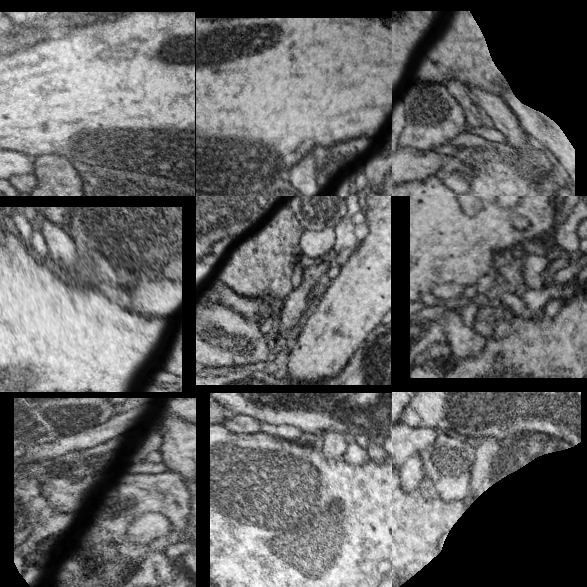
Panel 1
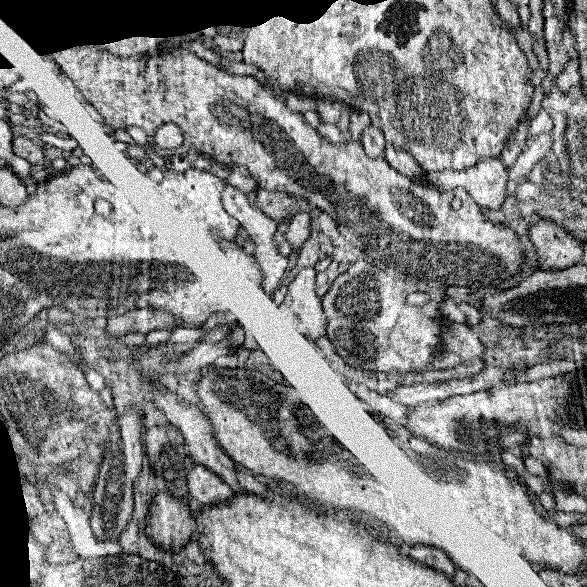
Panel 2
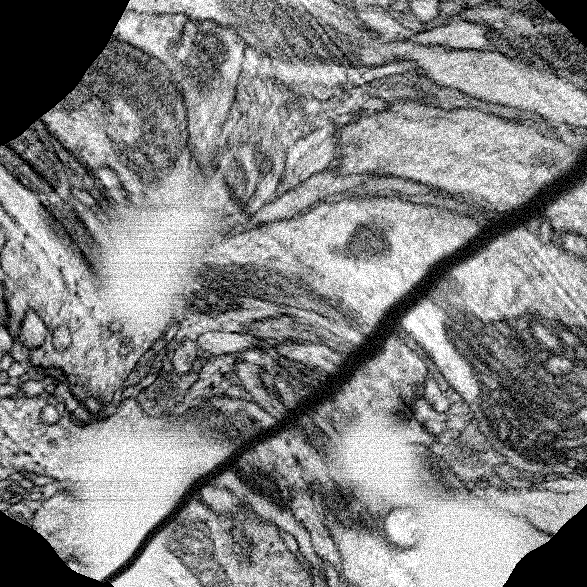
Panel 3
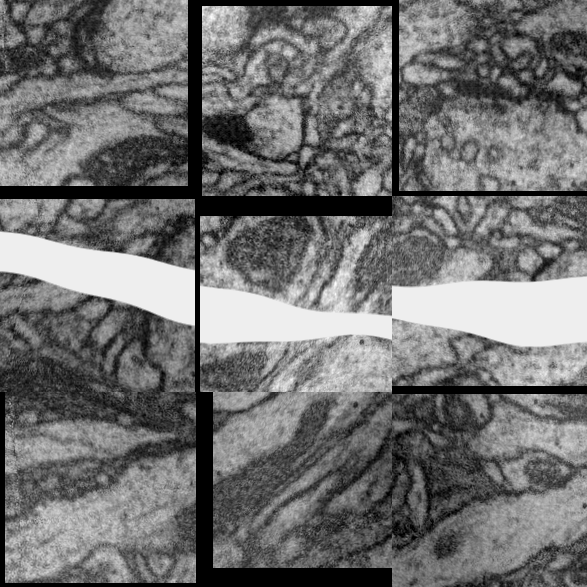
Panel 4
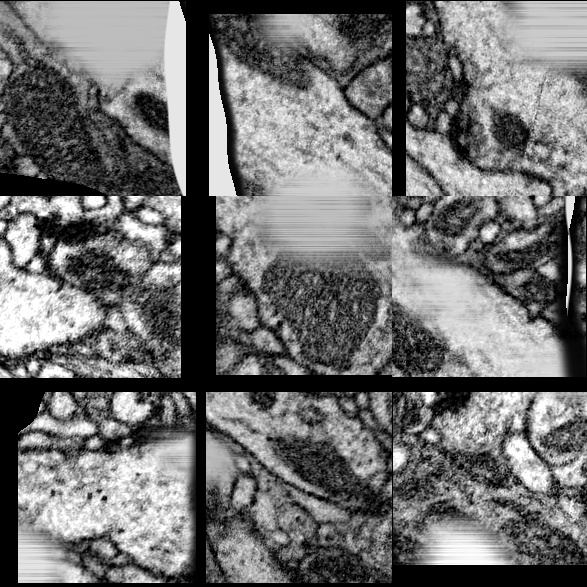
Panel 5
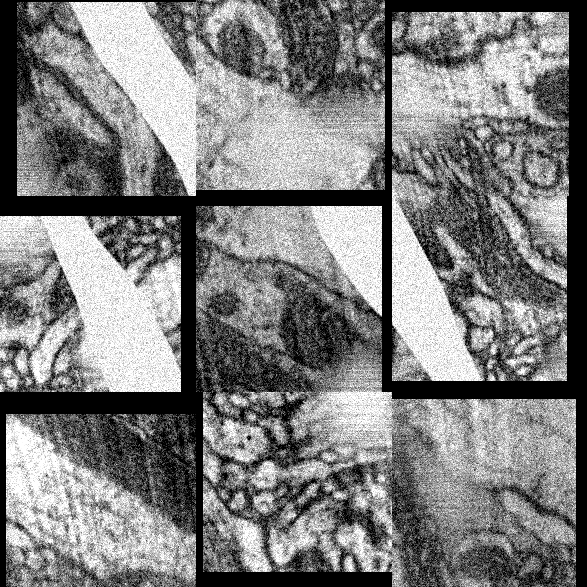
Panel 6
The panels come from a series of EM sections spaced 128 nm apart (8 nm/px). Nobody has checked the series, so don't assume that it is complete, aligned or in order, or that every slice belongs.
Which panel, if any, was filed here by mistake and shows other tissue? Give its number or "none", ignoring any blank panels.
none

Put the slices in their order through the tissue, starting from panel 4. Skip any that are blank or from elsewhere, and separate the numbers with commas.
4, 3, 2, 5, 1, 6

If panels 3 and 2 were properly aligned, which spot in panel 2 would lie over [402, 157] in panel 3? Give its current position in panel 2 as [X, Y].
[292, 548]

